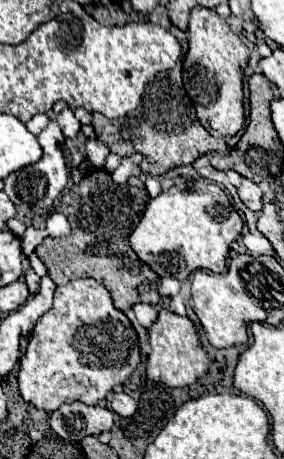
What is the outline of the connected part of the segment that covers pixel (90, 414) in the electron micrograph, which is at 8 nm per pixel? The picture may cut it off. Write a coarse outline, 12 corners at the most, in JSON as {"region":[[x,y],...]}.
{"region":[[83,402],[63,404],[49,426],[81,442],[111,430],[113,412]]}

